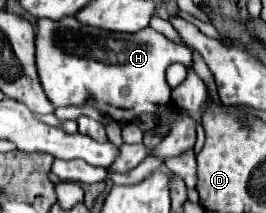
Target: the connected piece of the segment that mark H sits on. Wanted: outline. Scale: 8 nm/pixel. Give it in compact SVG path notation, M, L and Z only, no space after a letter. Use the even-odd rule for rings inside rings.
M74 16L56 22L48 18L38 20L36 68L48 100L56 108L84 106L92 102L96 110L120 124L136 122L144 114L156 116L160 122L168 122L169 135L153 150L153 155L162 159L180 156L196 144L194 120L188 116L170 116L176 112L170 98L170 86L166 82L166 68L174 62L190 66L192 52L186 46L172 44L164 34L152 28L144 28L136 34L122 34L80 24Z

